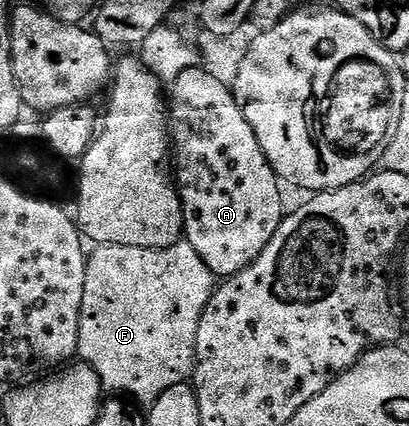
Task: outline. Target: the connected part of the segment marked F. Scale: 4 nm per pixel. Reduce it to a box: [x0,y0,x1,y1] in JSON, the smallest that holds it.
[77,240,215,404]

